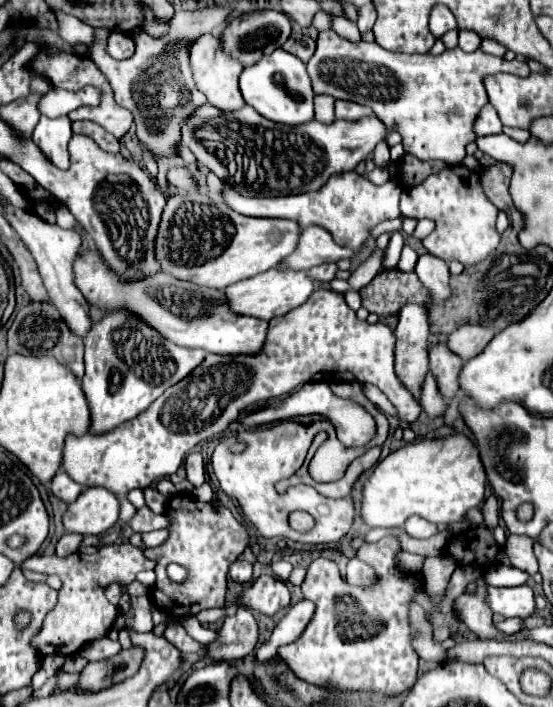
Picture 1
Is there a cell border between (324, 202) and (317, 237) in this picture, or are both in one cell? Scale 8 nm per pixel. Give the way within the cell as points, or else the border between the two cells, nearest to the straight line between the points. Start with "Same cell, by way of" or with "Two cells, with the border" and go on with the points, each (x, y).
Two cells, with the border (302, 229), (312, 225), (321, 226), (321, 228), (325, 228), (325, 230), (331, 233), (333, 240), (337, 244), (353, 249), (355, 252)

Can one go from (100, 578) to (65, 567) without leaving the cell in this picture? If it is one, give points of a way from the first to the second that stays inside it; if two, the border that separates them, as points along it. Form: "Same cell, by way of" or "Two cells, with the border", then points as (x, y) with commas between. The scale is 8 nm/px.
Same cell, by way of (101, 577)

